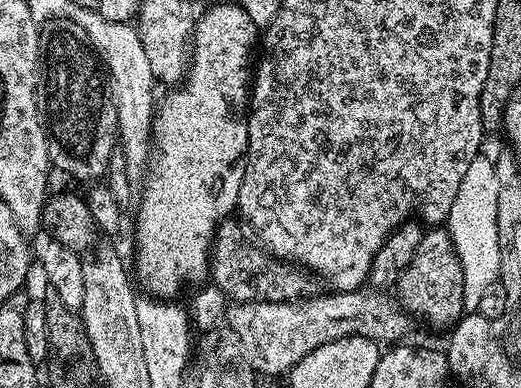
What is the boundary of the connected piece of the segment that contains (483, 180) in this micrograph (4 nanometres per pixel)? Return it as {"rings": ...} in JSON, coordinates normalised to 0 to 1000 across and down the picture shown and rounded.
{"rings":[[[929,394],[916,397],[896,430],[896,443],[889,443],[858,575],[873,649],[881,649],[881,680],[889,680],[889,784],[900,804],[916,802],[927,753],[935,753],[935,742],[942,742],[942,732],[962,714],[962,652],[954,616],[958,464],[950,454],[948,410],[931,405]]]}

